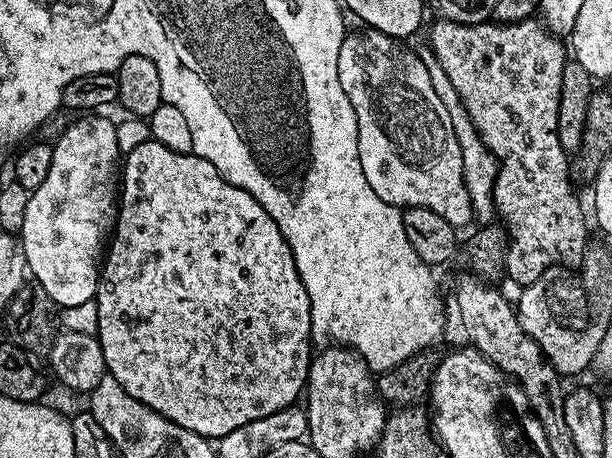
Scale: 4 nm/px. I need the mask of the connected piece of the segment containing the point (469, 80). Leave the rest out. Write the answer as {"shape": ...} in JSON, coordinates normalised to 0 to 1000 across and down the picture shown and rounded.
{"shape":[[[714,39],[709,41],[708,63],[701,70],[701,96],[704,103],[708,103],[708,122],[714,133],[711,133],[712,146],[721,148],[724,153],[724,162],[730,162],[730,170],[737,179],[737,188],[743,197],[743,205],[748,210],[748,214],[753,216],[753,229],[760,234],[763,240],[763,249],[770,258],[770,266],[776,275],[776,284],[786,295],[789,301],[789,310],[794,319],[799,321],[801,332],[806,334],[806,343],[812,349],[814,362],[812,362],[812,386],[806,391],[806,452],[809,456],[810,469],[815,474],[819,469],[817,487],[822,491],[825,500],[825,511],[830,524],[830,533],[825,546],[825,603],[833,603],[835,607],[842,607],[842,616],[848,616],[850,620],[861,622],[861,620],[873,620],[879,611],[889,594],[897,585],[907,585],[912,581],[923,581],[928,579],[931,572],[930,568],[938,568],[938,572],[948,570],[951,561],[954,561],[958,548],[959,548],[959,535],[956,535],[956,522],[961,520],[962,507],[959,500],[956,500],[956,472],[959,480],[959,463],[956,456],[956,463],[953,456],[949,456],[949,437],[946,430],[941,428],[940,421],[936,421],[936,402],[933,395],[930,395],[930,376],[933,384],[933,349],[931,343],[923,332],[920,319],[915,317],[913,310],[913,284],[908,282],[908,275],[912,273],[913,264],[913,245],[915,245],[915,223],[917,223],[917,199],[920,197],[920,162],[922,162],[922,144],[926,138],[926,105],[923,98],[923,105],[915,85],[912,81],[905,79],[904,72],[897,68],[891,59],[891,55],[886,50],[882,41],[877,39],[866,39],[863,44],[850,44],[846,52],[820,52],[817,48],[794,48],[789,52],[747,52],[742,44],[730,44],[725,39]]]}

